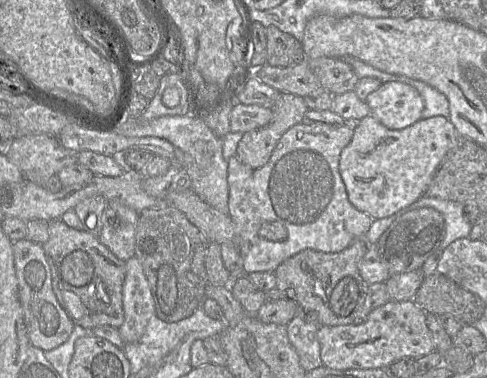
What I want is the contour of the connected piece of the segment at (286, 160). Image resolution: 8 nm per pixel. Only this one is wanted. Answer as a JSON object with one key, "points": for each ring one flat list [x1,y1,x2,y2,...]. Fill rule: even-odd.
{"points":[[345,122,341,126,331,126,322,123,299,123,289,128,278,141,269,161,261,168,254,169,242,163,237,156,228,160,227,182,228,182,228,206,229,216,232,219,237,233,241,237,239,252,243,259,243,273,249,275,254,272,274,272,280,264,297,253,311,249,324,253,339,253,346,249,355,238,364,237,373,219,368,214,357,210,349,201,347,191,339,171,339,161,342,150,351,142,354,134,354,122],[264,222,279,222,285,230,285,239,283,241,269,241,260,237,259,229]]}

